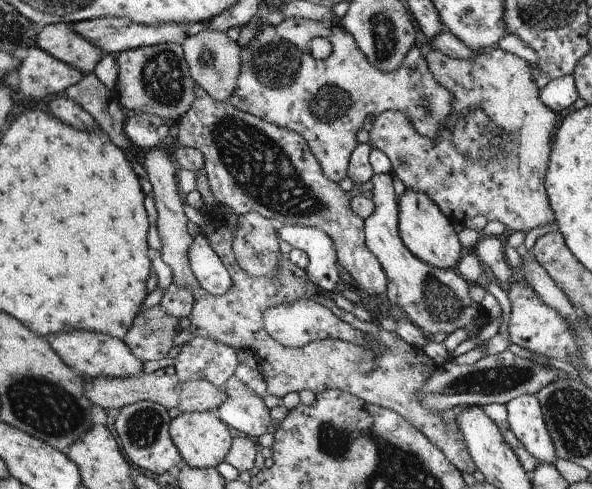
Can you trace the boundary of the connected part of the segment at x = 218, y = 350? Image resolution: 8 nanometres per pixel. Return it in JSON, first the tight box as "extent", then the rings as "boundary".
{"extent":[174,338,237,387],"boundary":[[[192,338],[174,359],[175,376],[180,382],[206,380],[224,387],[237,369],[237,350],[212,338]]]}

